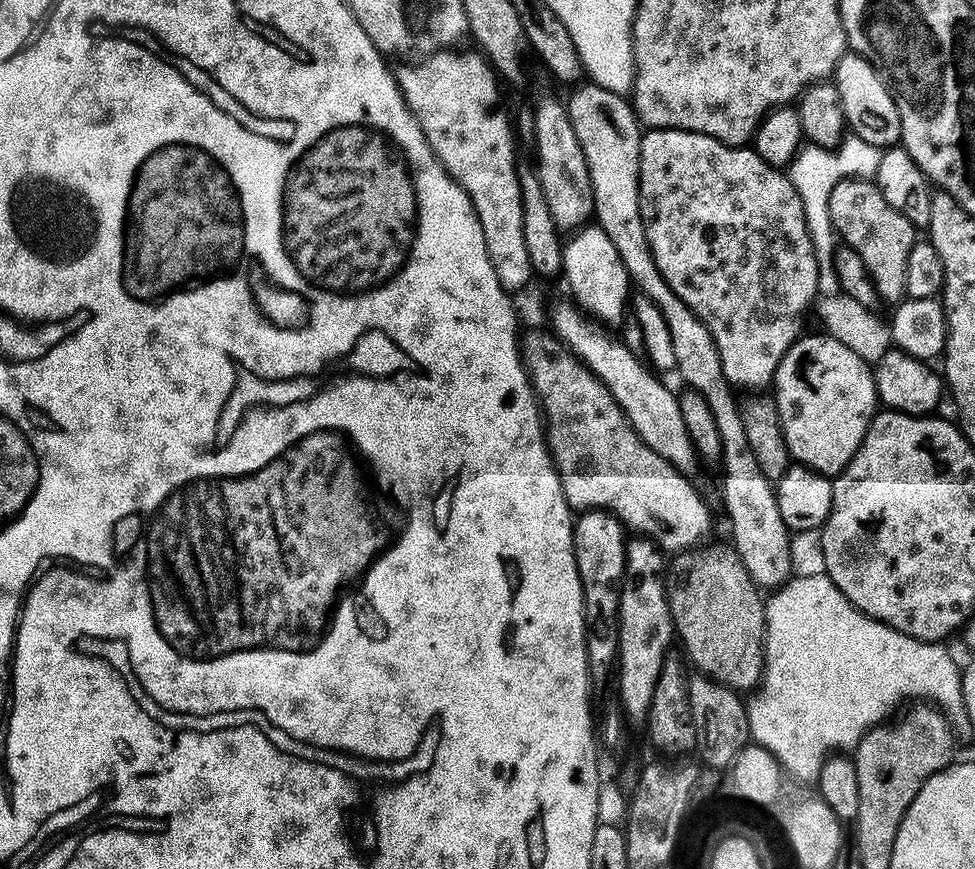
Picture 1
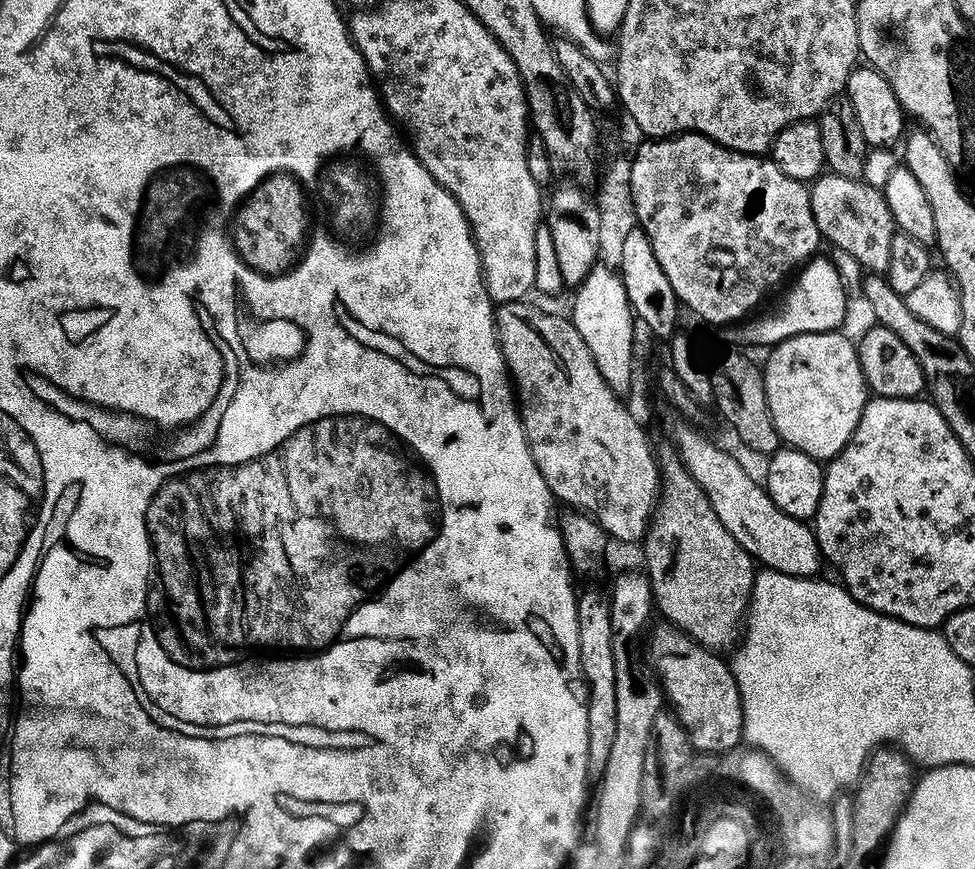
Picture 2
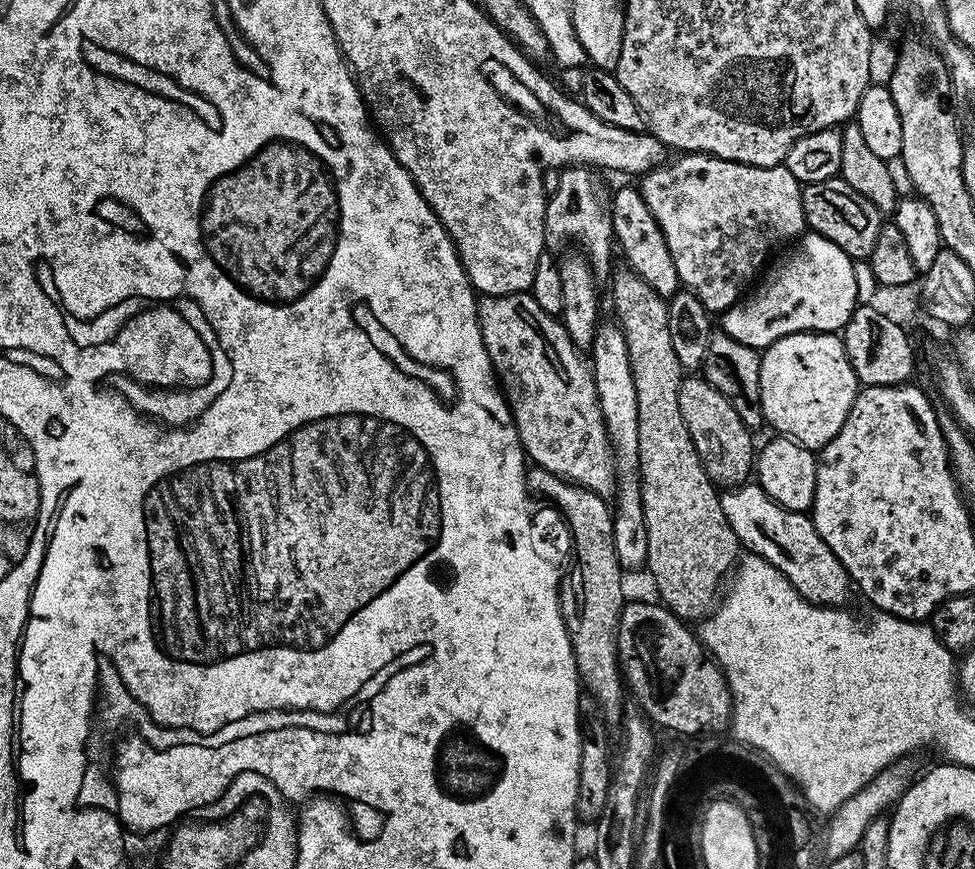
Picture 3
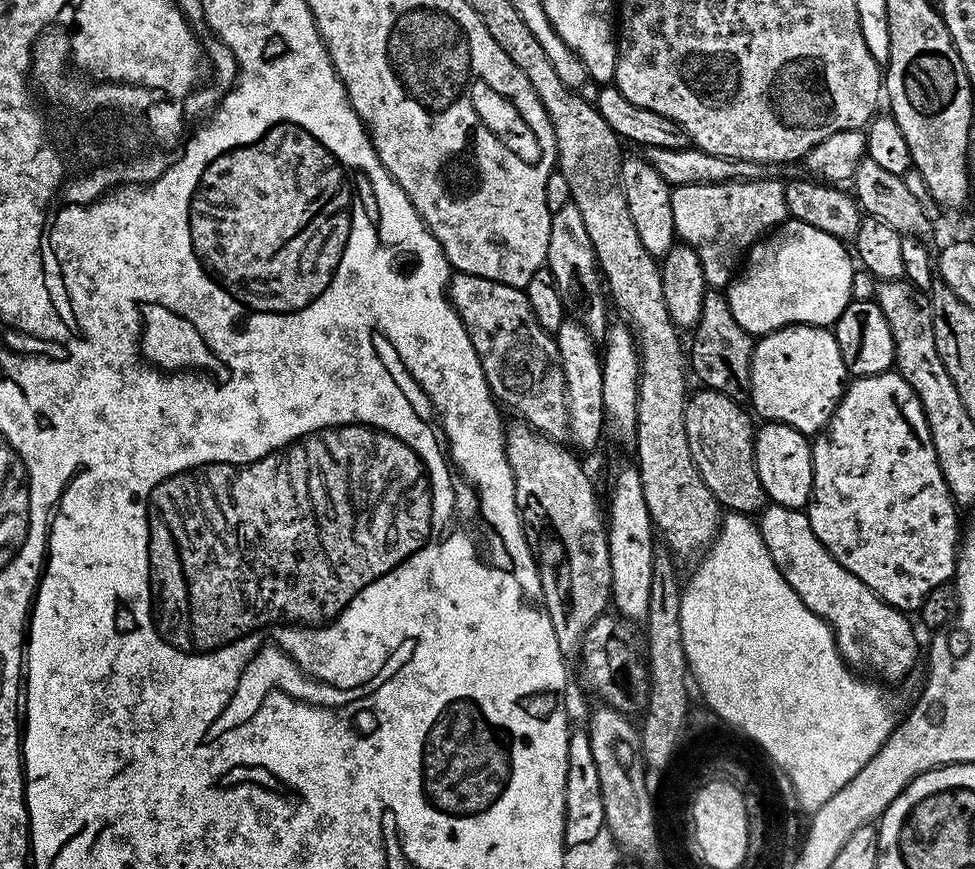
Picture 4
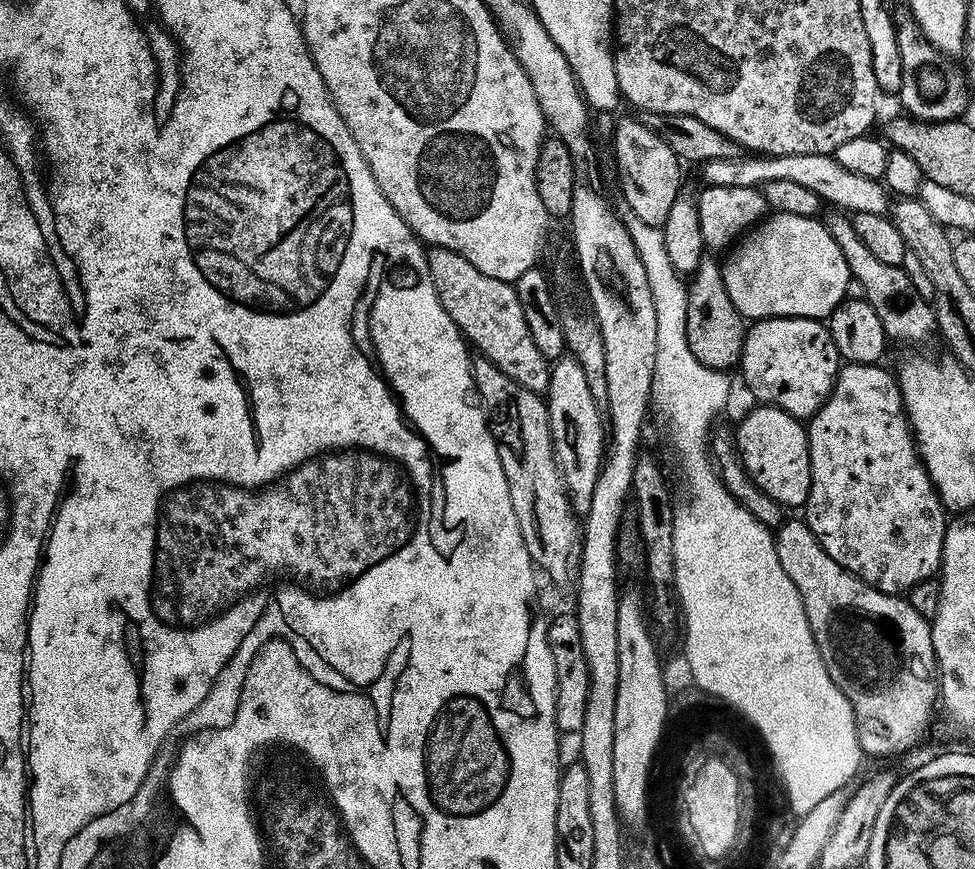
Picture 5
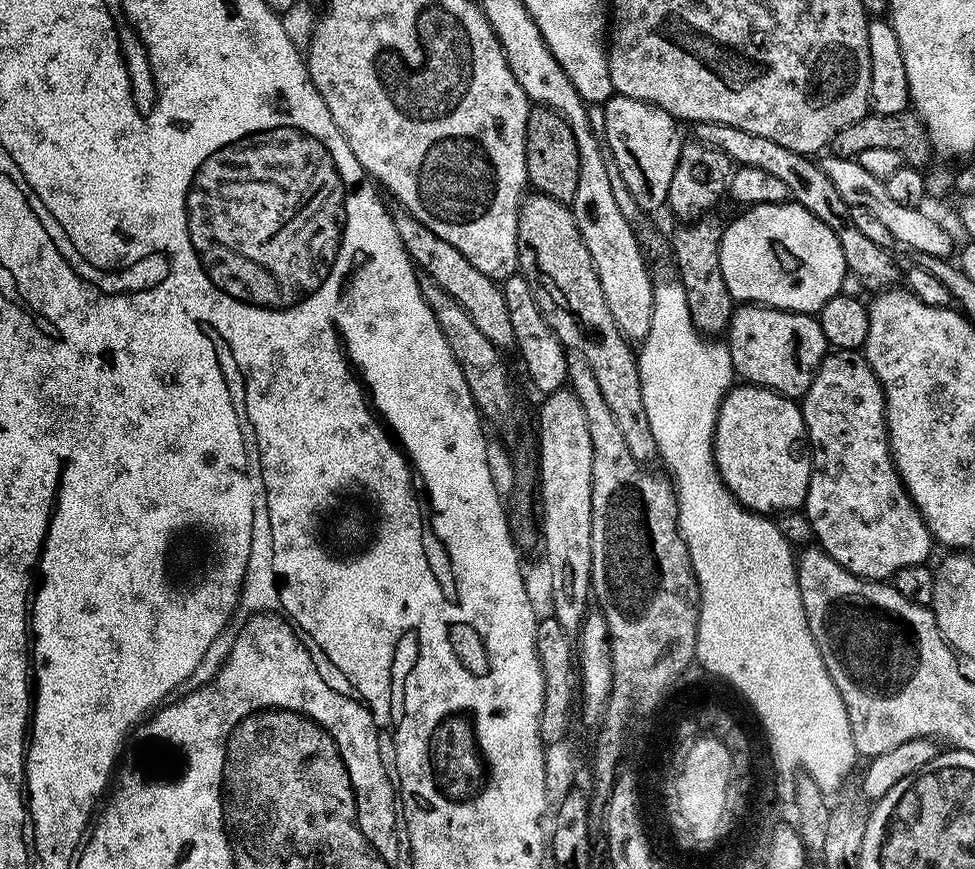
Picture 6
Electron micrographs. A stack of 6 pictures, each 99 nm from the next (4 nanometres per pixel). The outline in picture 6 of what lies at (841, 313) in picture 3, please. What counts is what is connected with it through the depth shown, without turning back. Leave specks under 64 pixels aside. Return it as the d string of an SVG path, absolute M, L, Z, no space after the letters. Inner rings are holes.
M789 202L787 204L754 204L743 209L741 216L736 216L732 221L723 225L724 233L720 239L720 261L722 262L722 279L726 282L726 290L730 290L733 301L743 302L746 304L765 304L767 308L781 308L787 312L806 312L809 314L819 313L830 298L839 296L839 287L845 275L849 273L846 266L846 258L842 258L842 246L838 246L838 238L835 231L827 228L810 210L806 210L801 204Z

